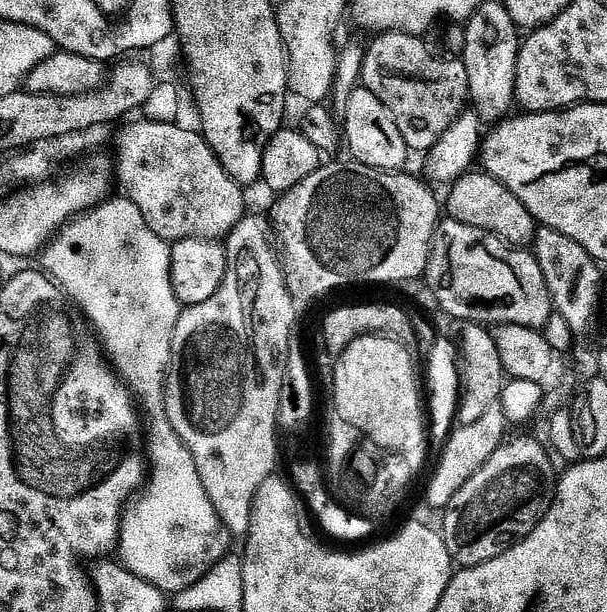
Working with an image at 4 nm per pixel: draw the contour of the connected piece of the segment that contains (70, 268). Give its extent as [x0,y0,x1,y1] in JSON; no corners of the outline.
[40,196,231,596]

